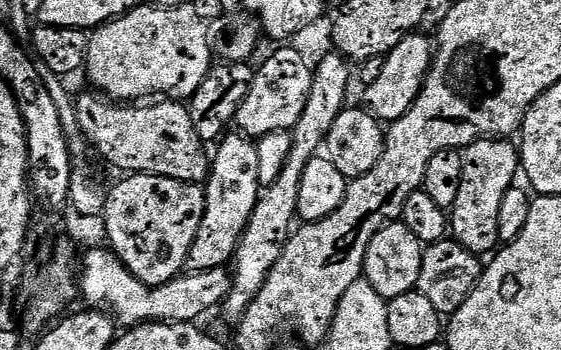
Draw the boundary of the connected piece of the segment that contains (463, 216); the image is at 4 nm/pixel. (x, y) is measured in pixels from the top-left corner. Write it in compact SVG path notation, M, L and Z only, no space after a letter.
M483 138L468 145L462 152L460 194L456 194L448 224L453 239L479 254L493 253L499 247L500 202L504 202L504 194L515 187L517 180L514 179L520 176L520 152L510 143L506 138Z

